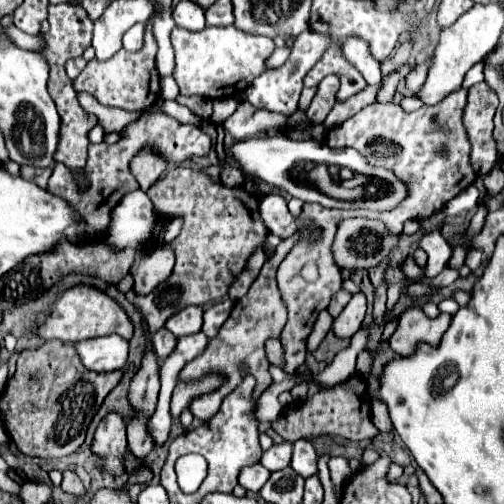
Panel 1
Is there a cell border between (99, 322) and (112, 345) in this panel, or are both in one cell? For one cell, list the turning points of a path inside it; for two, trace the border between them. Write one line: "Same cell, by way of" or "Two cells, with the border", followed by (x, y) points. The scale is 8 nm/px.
Two cells, with the border (74, 344), (84, 339), (93, 339), (94, 337), (113, 334), (119, 335), (129, 342)

